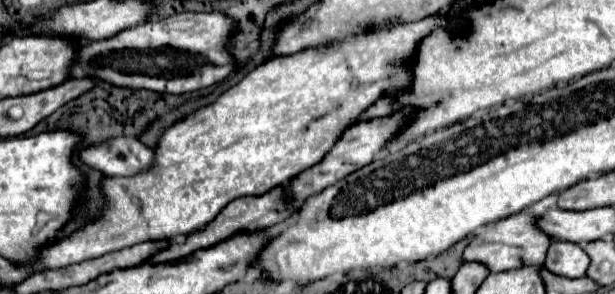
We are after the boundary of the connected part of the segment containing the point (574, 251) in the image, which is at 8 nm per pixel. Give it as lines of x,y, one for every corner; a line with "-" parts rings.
555,240
551,244
551,250
547,250
547,258
543,264
553,274
565,278
581,278
589,268
589,256
583,254
583,248
575,242

